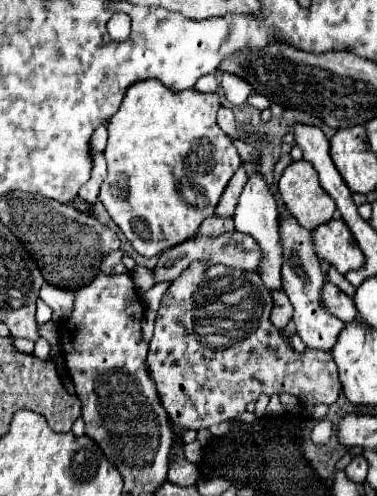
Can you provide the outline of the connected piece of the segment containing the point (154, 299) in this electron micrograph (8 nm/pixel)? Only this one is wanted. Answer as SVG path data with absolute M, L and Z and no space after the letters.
M162 282L160 285L154 285L152 289L148 289L148 291L142 295L142 299L144 299L146 307L148 307L148 309L152 309L152 311L156 311L156 309L158 309L158 305L160 305L160 297L164 295L164 291L166 291L169 286L170 282Z

